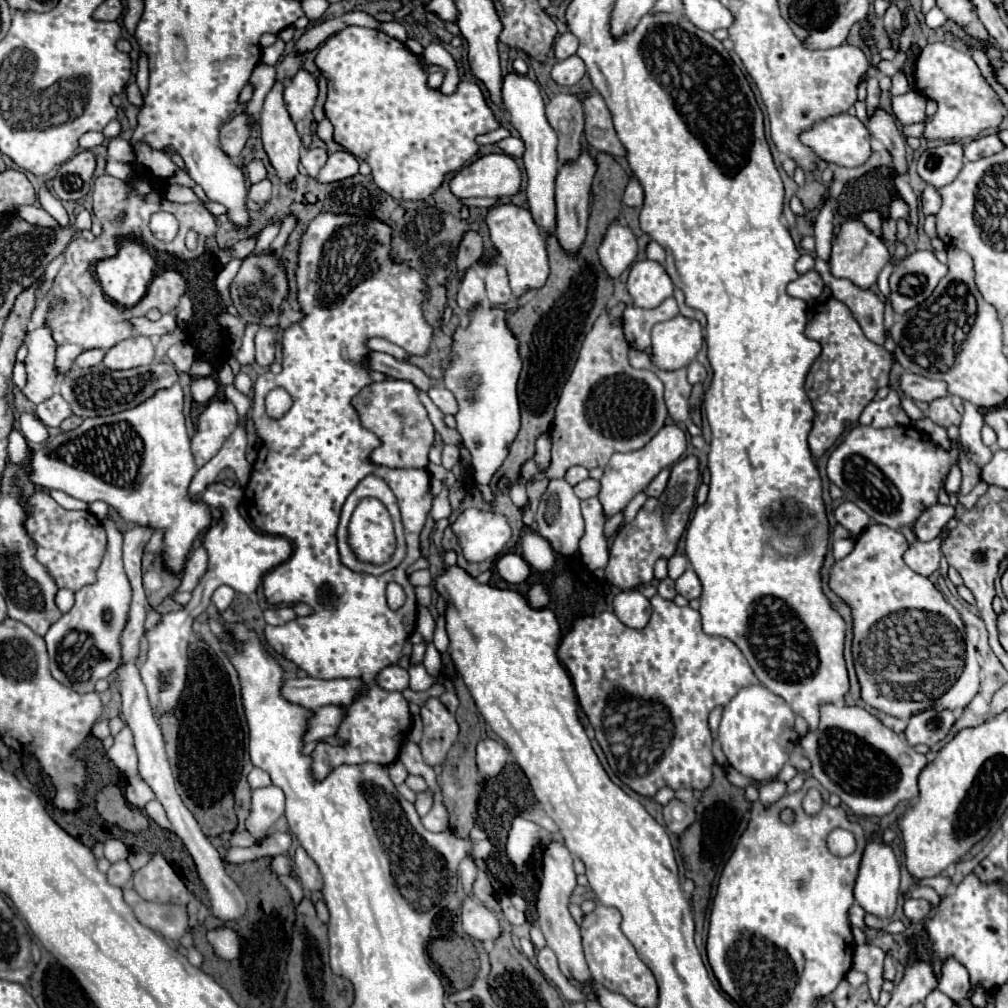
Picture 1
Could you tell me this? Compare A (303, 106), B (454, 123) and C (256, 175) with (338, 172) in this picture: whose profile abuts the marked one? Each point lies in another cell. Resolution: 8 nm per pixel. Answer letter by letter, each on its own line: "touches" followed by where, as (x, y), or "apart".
A: apart
B: touches (352, 154)
C: apart

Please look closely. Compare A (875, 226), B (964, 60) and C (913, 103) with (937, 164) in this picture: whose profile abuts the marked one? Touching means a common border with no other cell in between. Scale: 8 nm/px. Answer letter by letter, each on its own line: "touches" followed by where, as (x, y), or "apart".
A: apart
B: touches (949, 140)
C: apart

